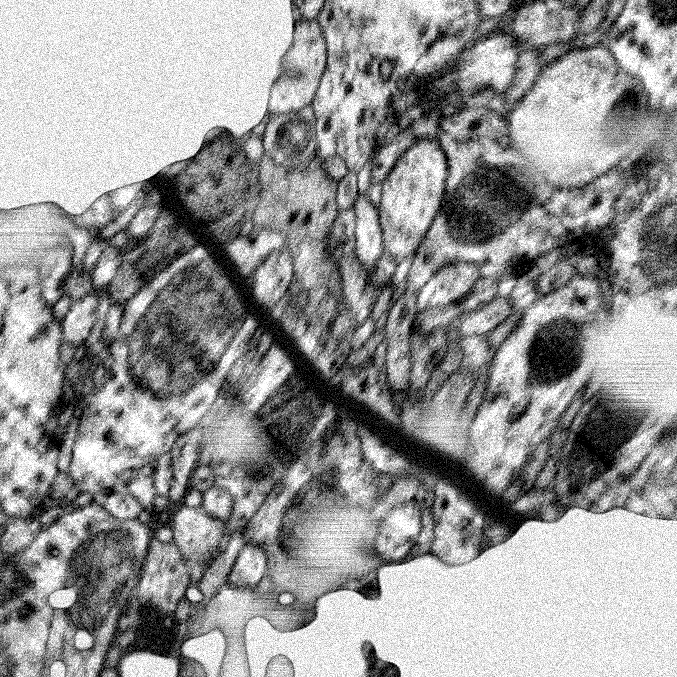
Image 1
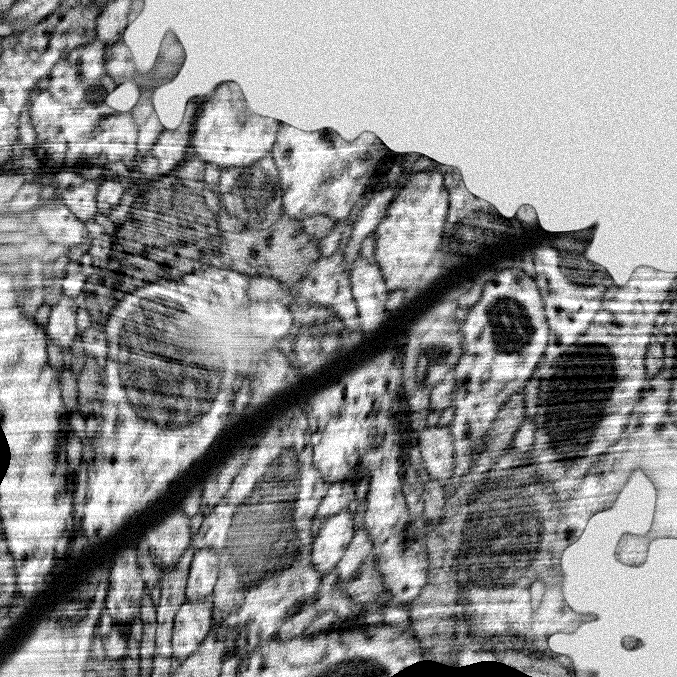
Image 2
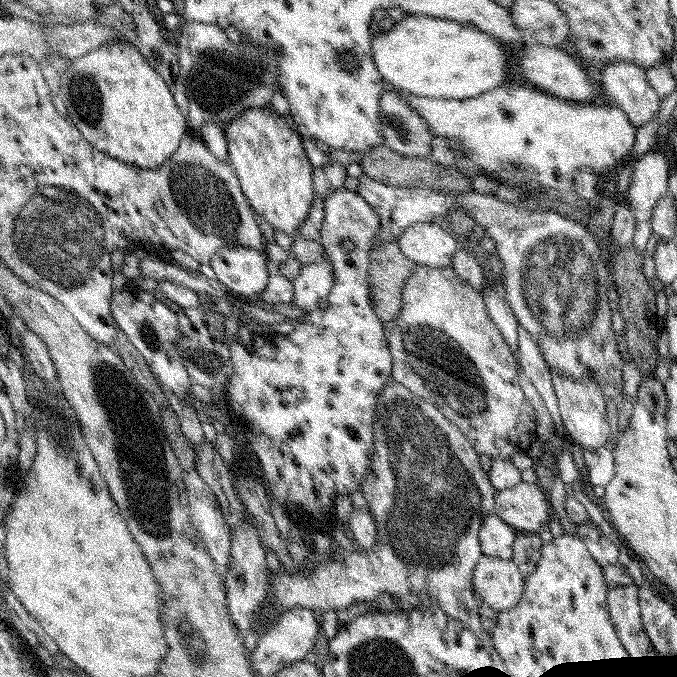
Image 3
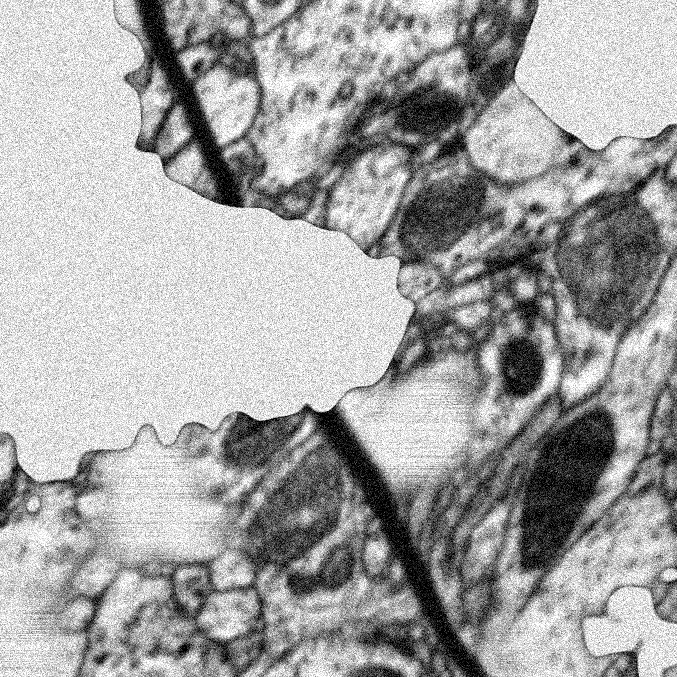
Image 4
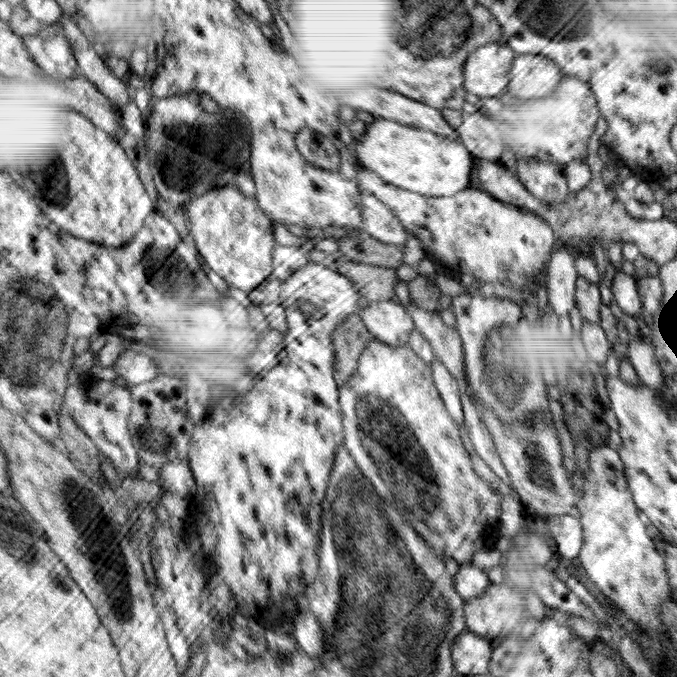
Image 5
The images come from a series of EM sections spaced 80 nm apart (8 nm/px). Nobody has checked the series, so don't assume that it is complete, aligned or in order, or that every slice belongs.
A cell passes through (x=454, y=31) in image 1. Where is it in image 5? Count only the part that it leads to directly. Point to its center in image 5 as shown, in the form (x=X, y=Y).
(x=198, y=34)

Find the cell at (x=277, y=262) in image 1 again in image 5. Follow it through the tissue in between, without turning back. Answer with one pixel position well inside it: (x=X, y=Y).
(x=387, y=322)

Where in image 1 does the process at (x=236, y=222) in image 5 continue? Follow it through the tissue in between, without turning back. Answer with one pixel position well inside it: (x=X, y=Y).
(x=409, y=199)

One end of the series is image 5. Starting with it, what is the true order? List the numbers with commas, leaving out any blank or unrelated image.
5, 3, 4, 2, 1

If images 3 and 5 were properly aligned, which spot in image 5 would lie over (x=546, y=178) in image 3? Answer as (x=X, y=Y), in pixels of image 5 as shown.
(x=489, y=266)

